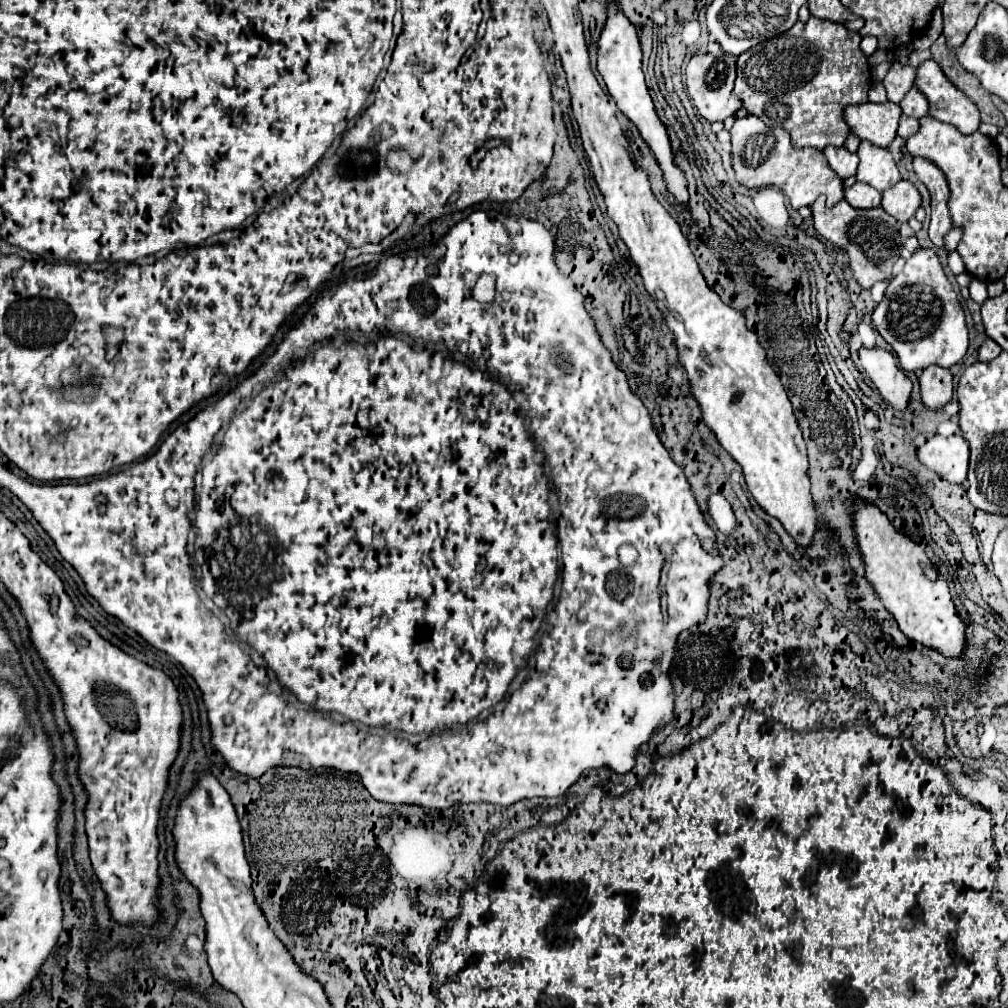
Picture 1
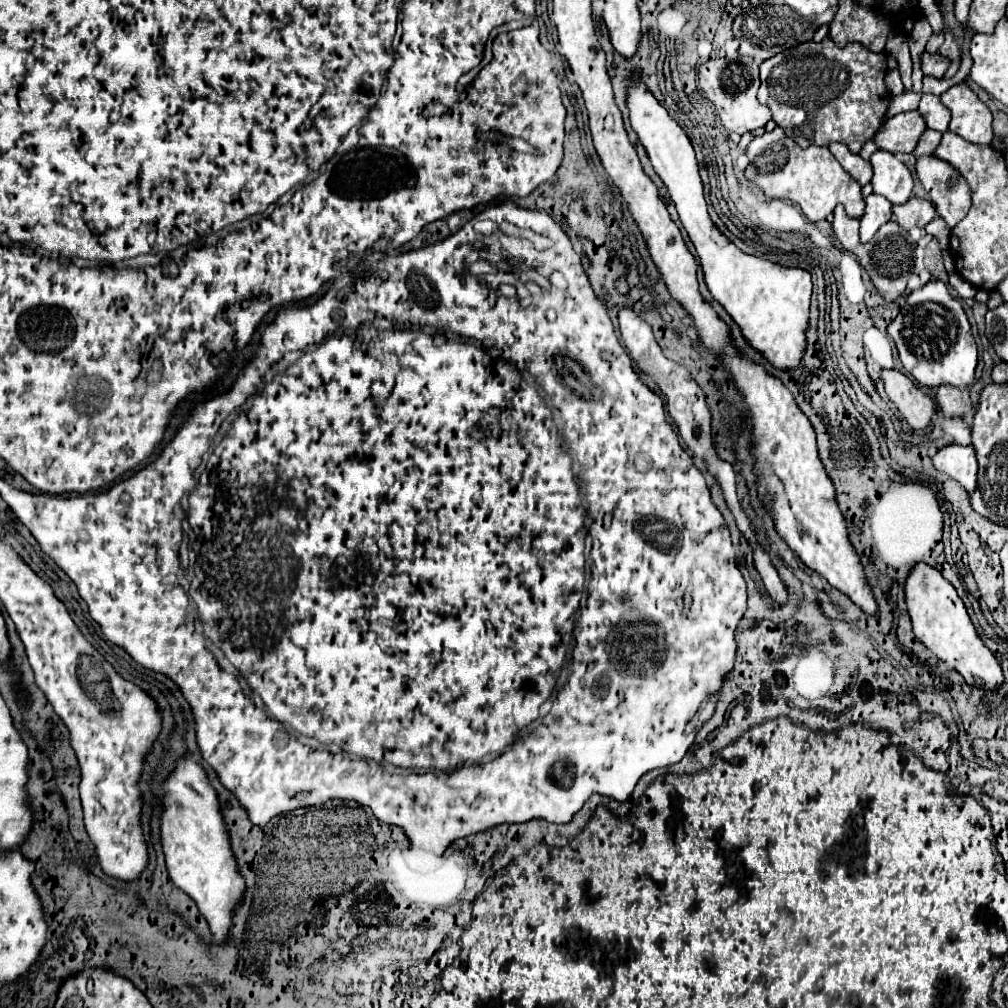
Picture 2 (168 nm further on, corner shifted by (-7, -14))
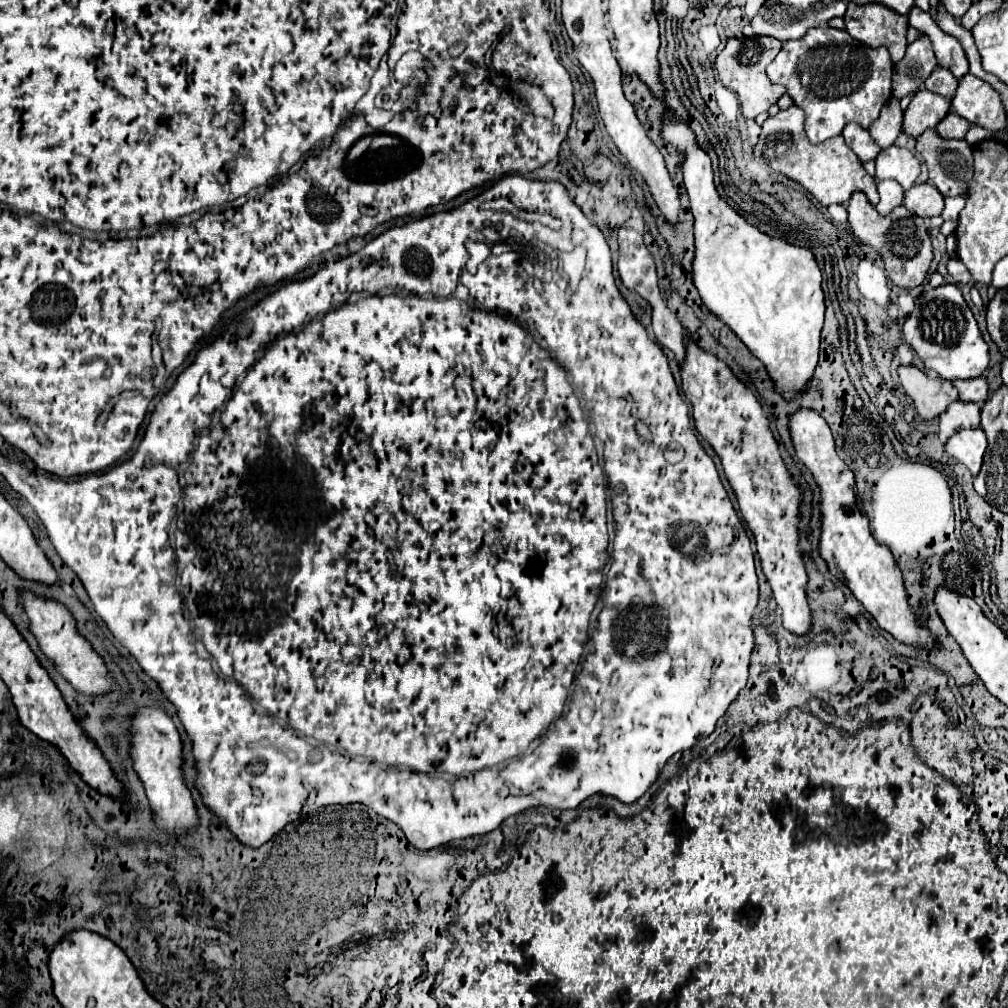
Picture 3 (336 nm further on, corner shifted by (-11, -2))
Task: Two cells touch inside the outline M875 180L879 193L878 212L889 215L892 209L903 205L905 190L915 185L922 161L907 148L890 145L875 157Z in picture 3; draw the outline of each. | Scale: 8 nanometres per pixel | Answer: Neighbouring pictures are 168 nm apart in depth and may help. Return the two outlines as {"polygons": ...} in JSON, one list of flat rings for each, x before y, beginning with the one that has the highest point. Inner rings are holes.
{"polygons":[[[895,144,881,149,875,161,875,180,896,181,904,190,912,188,920,175,922,164,920,157,915,152]],[[893,180,877,181,879,203,875,206,878,212,889,215,892,209,903,205,905,190,900,183]]]}

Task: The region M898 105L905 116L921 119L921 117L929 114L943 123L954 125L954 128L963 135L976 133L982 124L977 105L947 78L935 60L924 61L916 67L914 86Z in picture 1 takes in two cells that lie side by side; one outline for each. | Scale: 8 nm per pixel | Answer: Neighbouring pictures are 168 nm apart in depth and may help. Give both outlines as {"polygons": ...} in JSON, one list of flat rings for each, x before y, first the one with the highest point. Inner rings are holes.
{"polygons":[[[928,60,916,67,916,78,914,86,925,94,926,100,929,101,928,114,934,119,954,125,954,128,963,135,971,135,976,133,982,122,980,119,979,108,967,94,963,93,961,89,957,88,954,83,947,78,944,71,941,70,940,65,935,60]],[[917,86,911,87,911,90,906,93,903,100,898,103,903,110,903,114,914,119,925,117,929,111,929,101,926,100,925,94,917,89]]]}

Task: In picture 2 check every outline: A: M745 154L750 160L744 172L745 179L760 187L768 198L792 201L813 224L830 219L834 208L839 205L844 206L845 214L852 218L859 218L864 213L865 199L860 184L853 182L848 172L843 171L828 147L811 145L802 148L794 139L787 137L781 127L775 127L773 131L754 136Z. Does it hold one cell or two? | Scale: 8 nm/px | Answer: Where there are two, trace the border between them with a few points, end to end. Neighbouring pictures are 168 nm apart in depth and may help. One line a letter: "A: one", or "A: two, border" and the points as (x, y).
A: one

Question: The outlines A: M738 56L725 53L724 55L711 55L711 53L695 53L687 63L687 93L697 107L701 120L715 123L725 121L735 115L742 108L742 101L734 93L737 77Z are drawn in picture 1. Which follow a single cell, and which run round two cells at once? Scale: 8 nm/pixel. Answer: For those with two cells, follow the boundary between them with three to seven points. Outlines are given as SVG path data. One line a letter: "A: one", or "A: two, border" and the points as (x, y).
A: one

